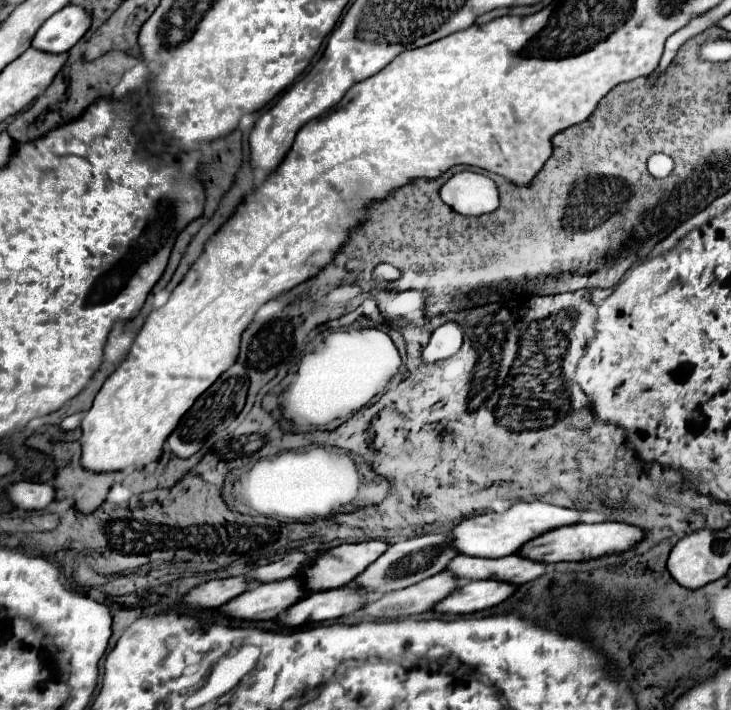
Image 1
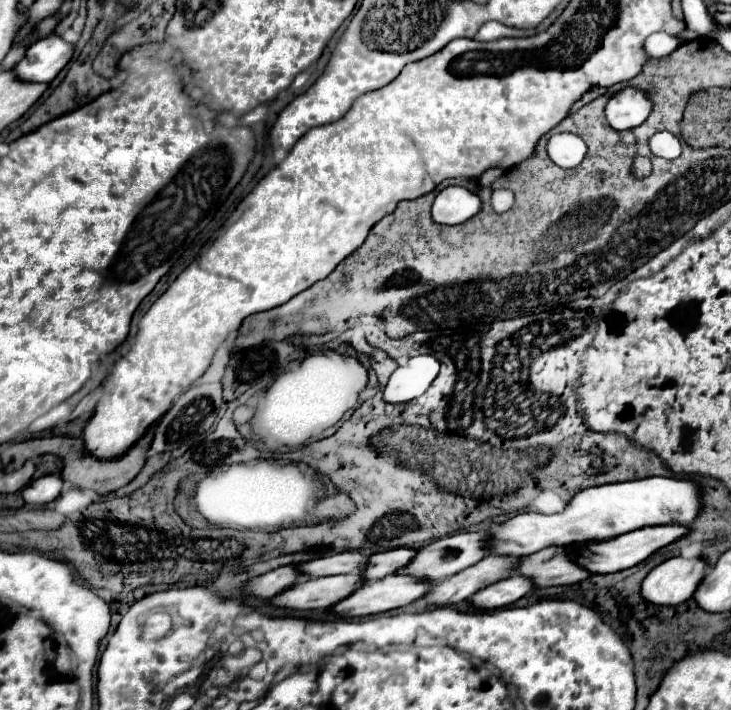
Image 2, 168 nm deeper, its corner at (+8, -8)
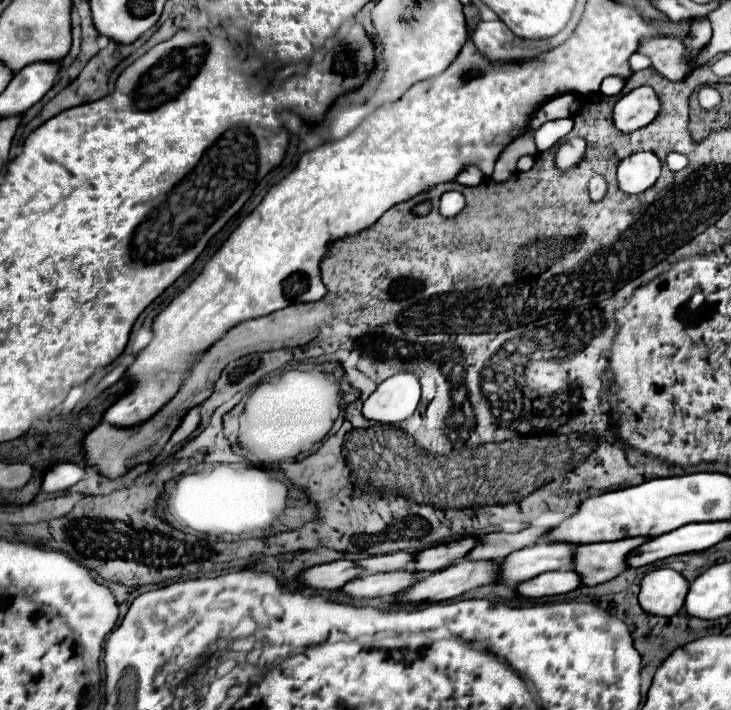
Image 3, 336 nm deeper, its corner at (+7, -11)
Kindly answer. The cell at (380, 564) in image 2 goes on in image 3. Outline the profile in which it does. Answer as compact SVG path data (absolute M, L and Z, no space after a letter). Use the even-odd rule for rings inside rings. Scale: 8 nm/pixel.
M466 536L456 542L446 542L446 544L438 544L428 550L422 550L422 552L418 552L418 556L414 560L414 570L418 570L418 572L444 570L450 564L466 558L468 552L476 544L478 544L478 536Z

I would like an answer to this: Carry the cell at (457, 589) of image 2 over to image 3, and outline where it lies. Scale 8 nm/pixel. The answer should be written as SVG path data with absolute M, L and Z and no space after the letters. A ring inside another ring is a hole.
M546 542L512 552L500 562L502 582L524 582L542 572L570 570L574 562L574 544L568 542Z

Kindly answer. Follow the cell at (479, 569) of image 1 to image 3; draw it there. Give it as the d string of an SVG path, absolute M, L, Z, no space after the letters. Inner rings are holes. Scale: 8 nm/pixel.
M624 538L602 544L582 544L574 550L574 570L582 576L584 586L608 582L628 570L628 556L648 538Z

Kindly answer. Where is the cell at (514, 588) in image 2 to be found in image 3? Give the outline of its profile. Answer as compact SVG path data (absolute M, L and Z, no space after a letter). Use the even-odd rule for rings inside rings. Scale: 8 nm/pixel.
M556 570L556 572L544 572L532 580L520 582L518 592L522 596L530 598L542 598L542 596L554 596L554 594L566 594L582 586L582 578L574 570Z

